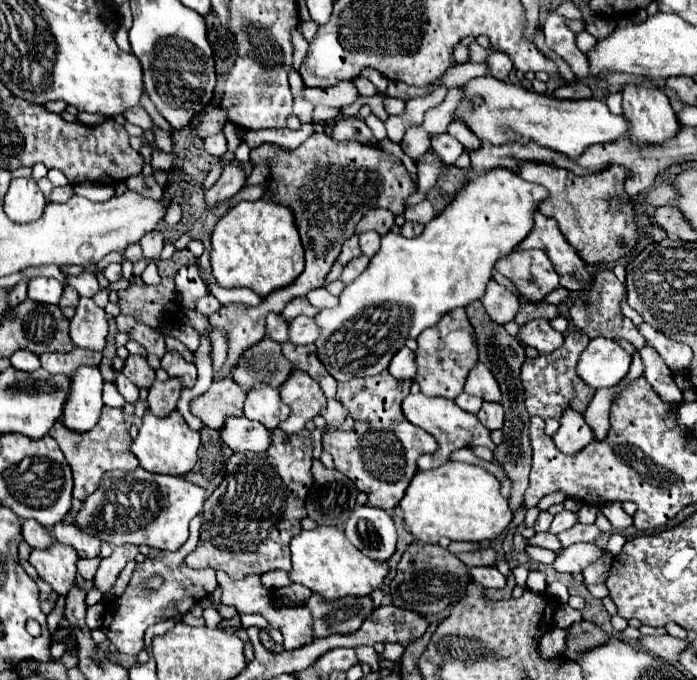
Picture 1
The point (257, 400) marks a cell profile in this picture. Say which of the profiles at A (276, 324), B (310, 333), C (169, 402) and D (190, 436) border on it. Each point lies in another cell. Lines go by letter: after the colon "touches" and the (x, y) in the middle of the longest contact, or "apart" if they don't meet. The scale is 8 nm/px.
A: apart
B: apart
C: apart
D: apart

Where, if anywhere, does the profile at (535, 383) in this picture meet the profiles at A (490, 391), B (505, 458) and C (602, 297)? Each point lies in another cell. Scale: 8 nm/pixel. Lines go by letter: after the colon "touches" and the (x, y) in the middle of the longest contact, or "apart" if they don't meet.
A: apart
B: touches (523, 389)
C: touches (584, 333)

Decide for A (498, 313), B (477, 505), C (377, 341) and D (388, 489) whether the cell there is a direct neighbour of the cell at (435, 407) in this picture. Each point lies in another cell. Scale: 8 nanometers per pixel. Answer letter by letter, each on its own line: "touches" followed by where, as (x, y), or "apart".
A: apart
B: touches (433, 468)
C: apart
D: touches (420, 428)

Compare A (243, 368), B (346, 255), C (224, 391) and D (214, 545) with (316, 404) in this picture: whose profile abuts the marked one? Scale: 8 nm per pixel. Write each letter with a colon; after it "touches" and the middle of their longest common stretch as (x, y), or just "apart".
A: touches (286, 379)
B: apart
C: apart
D: touches (290, 433)

